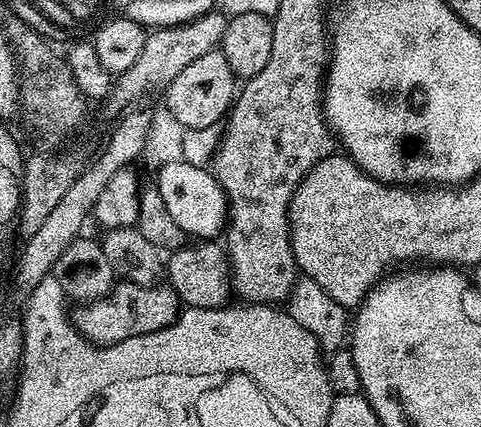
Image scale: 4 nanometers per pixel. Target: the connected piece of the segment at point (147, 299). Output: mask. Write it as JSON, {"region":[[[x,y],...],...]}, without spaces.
{"region":[[[119,281],[104,299],[82,304],[74,309],[76,310],[73,311],[75,328],[90,343],[108,347],[117,341],[125,341],[125,337],[137,337],[141,333],[153,333],[157,329],[170,327],[171,322],[181,313],[181,304],[170,286],[146,287]]]}

